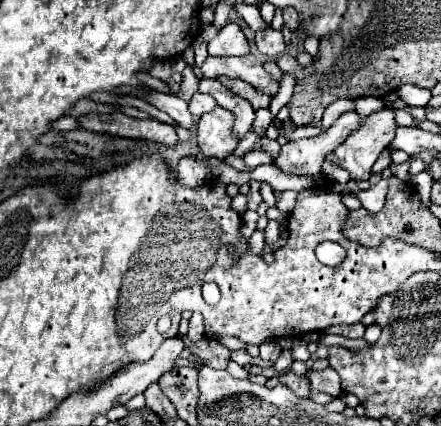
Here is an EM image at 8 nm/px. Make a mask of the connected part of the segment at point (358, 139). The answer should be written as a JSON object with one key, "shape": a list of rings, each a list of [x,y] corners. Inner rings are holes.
{"shape":[[[383,106],[379,112],[361,118],[361,126],[335,150],[341,168],[345,168],[355,182],[367,180],[375,158],[393,142],[395,130],[397,122],[391,106]]]}

